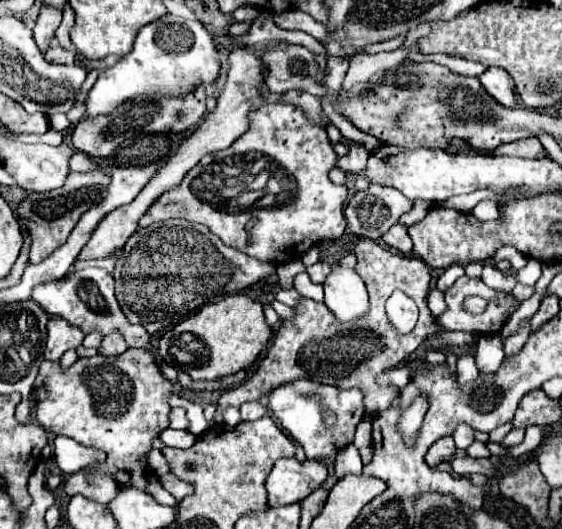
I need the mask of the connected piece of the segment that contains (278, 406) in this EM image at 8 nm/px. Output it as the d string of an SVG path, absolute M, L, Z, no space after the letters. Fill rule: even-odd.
M296 380L294 384L286 384L282 388L276 388L268 394L268 406L272 414L278 418L282 428L286 428L292 438L306 450L306 456L310 460L324 460L328 456L334 456L338 450L346 448L354 440L354 432L358 422L364 418L364 400L362 392L358 388L354 390L342 390L334 386L322 386L314 384L312 380ZM308 394L320 394L322 402L318 404ZM324 410L330 410L336 414L334 426L324 424Z

